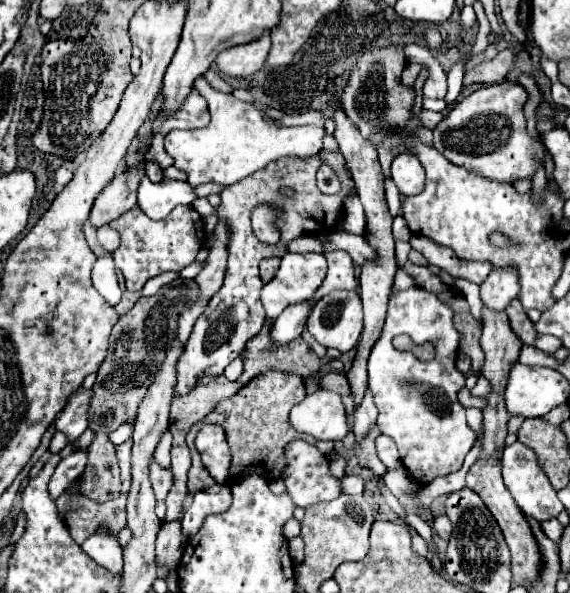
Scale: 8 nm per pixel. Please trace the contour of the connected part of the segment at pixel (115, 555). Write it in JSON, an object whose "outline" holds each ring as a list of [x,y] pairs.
{"outline":[[[101,525],[81,547],[99,565],[105,565],[113,573],[121,571],[121,567],[123,567],[123,547],[119,545],[119,537],[113,535],[105,525]]]}

